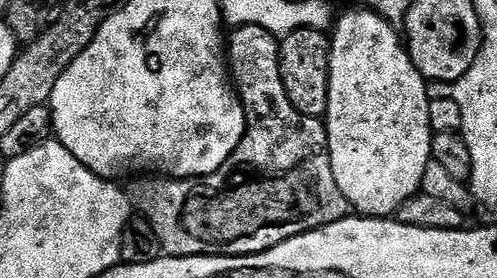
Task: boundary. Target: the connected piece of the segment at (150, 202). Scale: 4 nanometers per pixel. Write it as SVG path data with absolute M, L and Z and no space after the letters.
M251 24L238 27L232 34L234 36L230 35L227 40L227 63L231 69L231 79L241 98L241 104L245 107L245 133L239 146L231 154L231 158L227 158L227 162L223 162L223 166L219 166L219 170L215 170L215 174L210 176L200 176L190 180L137 178L132 181L134 184L127 188L130 205L135 209L136 215L144 218L151 226L151 230L155 230L161 243L161 251L166 256L254 256L256 252L266 252L269 248L301 236L304 232L313 232L316 228L339 222L351 212L347 198L343 198L343 190L339 190L339 182L335 182L335 174L331 174L331 158L324 119L299 114L299 110L295 110L295 106L291 106L287 98L287 90L283 86L281 77L281 50L278 37L258 25Z

